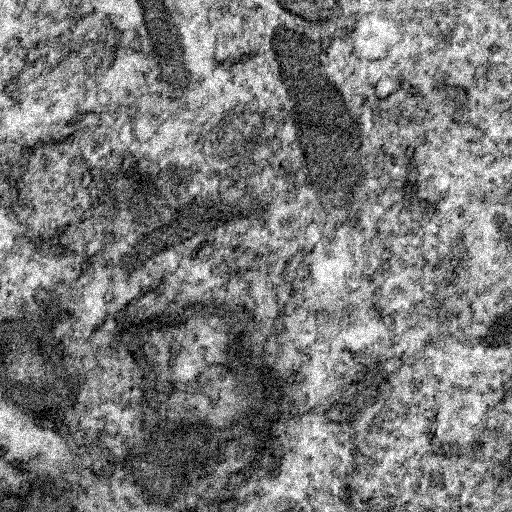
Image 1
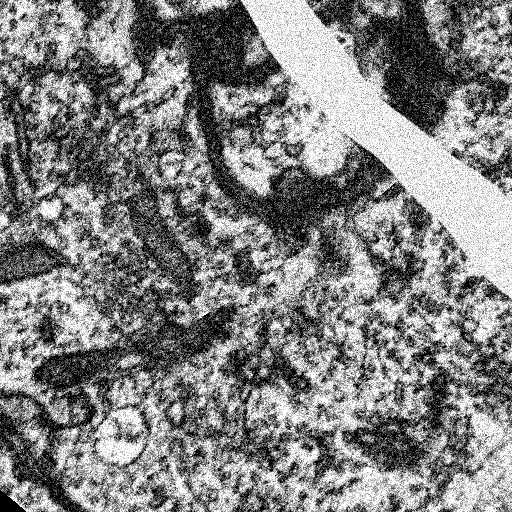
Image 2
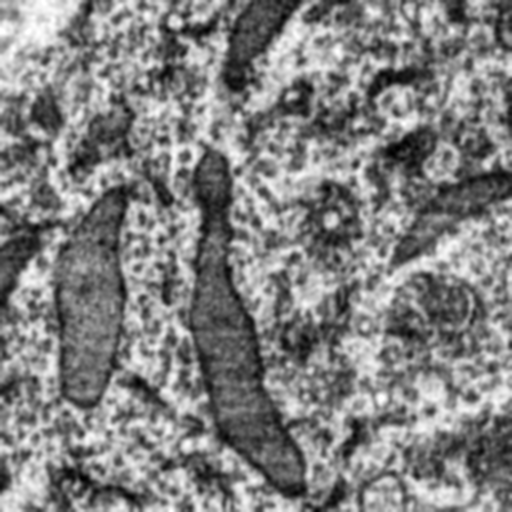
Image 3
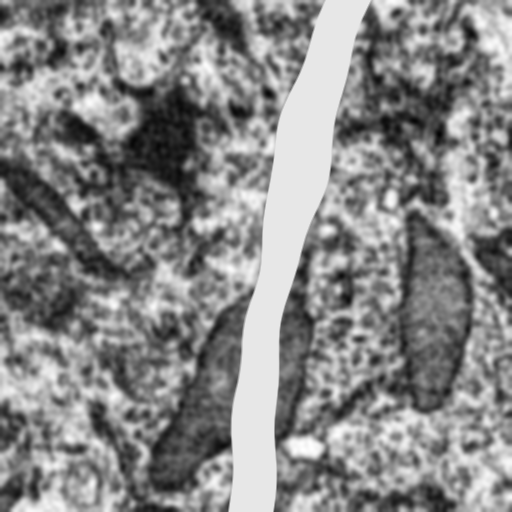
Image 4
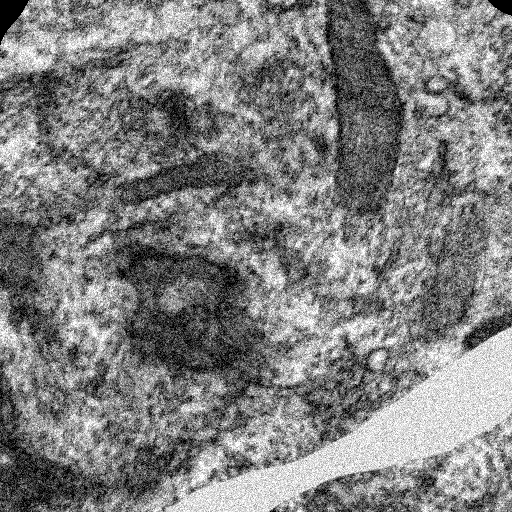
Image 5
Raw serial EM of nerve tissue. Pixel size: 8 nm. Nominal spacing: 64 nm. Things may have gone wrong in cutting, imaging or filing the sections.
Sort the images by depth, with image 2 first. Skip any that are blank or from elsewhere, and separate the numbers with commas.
2, 1, 5, 4, 3

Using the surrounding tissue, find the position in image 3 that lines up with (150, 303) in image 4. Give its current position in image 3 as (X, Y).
(320, 315)

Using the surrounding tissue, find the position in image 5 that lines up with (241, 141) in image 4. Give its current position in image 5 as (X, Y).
(261, 354)

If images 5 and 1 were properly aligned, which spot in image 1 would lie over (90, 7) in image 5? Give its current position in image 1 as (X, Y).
(24, 83)

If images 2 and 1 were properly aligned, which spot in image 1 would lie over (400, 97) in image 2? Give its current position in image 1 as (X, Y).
(245, 444)

